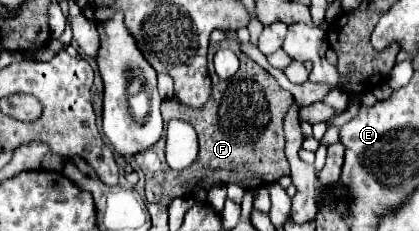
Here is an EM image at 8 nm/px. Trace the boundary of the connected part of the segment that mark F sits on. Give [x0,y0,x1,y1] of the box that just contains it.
[147,30,293,206]

